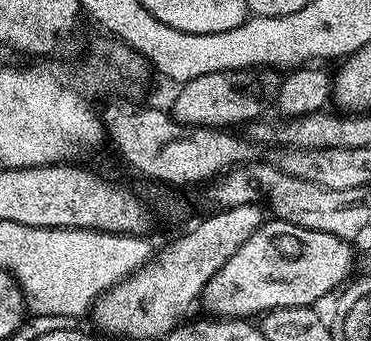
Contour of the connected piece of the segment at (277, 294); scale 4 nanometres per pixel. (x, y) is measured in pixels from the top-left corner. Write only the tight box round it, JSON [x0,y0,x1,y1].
[202,219,353,318]

